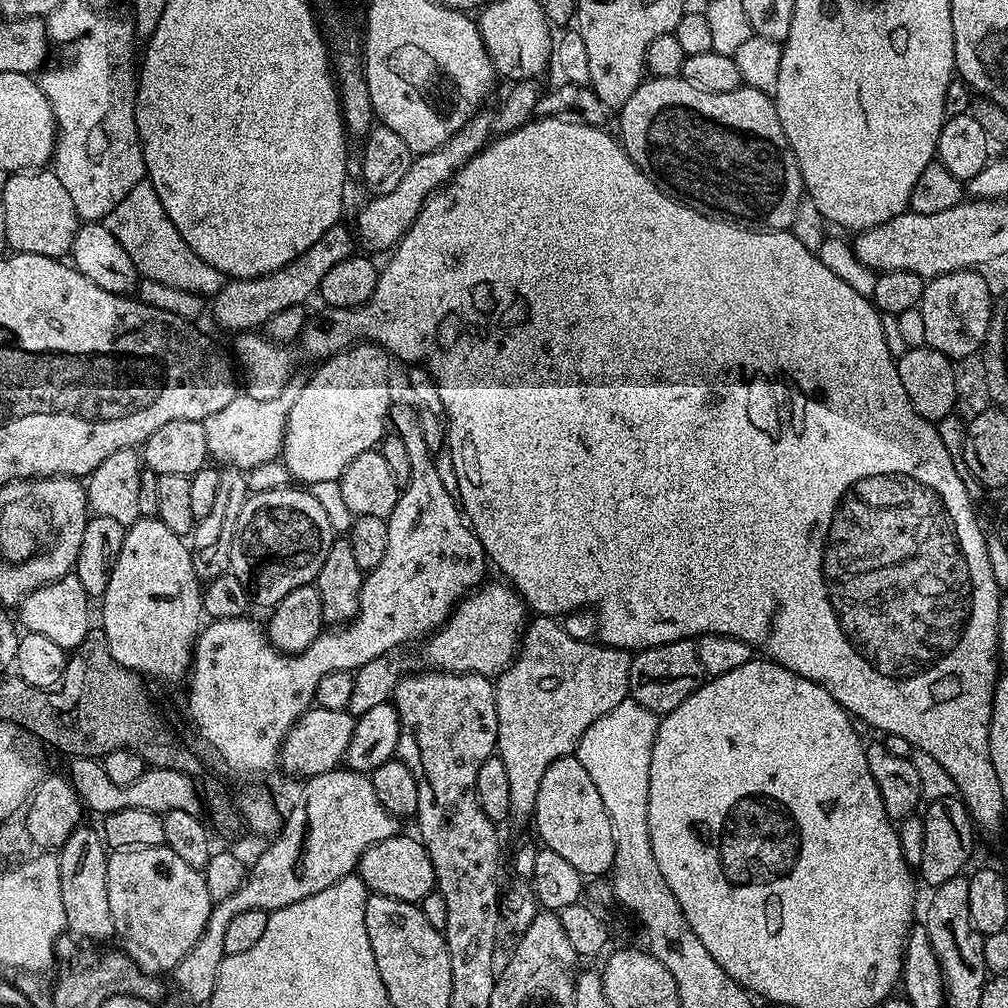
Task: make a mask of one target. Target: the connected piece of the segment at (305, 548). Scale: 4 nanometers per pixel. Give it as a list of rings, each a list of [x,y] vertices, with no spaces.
[[[285,486],[254,492],[249,495],[230,546],[230,569],[233,576],[246,586],[249,597],[260,604],[275,606],[290,590],[315,581],[330,546],[334,533],[318,499],[300,486]]]

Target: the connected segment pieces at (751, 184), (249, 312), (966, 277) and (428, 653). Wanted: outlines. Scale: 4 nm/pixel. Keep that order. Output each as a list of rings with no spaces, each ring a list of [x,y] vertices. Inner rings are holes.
[[[679,76],[648,78],[618,109],[618,116],[618,136],[628,157],[640,167],[642,174],[656,183],[658,190],[685,208],[757,230],[791,229],[794,214],[805,195],[804,179],[800,177],[800,167],[782,130],[776,101],[769,93],[741,86],[726,94],[710,94],[690,86],[690,82]]]
[[[341,222],[330,226],[330,230],[326,230],[326,234],[322,234],[322,238],[318,238],[318,242],[314,242],[306,254],[298,254],[298,258],[294,258],[294,262],[286,262],[282,270],[274,270],[258,278],[229,279],[224,289],[211,301],[210,316],[212,312],[213,318],[226,331],[239,334],[263,329],[268,320],[274,318],[274,314],[287,310],[289,306],[307,305],[307,300],[319,293],[322,278],[326,278],[326,270],[330,270],[330,266],[338,266],[338,262],[357,251],[353,229],[349,225],[347,228],[346,224]]]
[[[965,270],[931,277],[924,285],[919,306],[926,325],[927,347],[938,350],[953,362],[979,353],[992,320],[993,303],[987,279],[979,271]]]
[[[481,583],[457,604],[448,619],[423,641],[424,660],[437,672],[476,672],[495,678],[516,658],[526,627],[526,605],[519,592],[507,583]]]

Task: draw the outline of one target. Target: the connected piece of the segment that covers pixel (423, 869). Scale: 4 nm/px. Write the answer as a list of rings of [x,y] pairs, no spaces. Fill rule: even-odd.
[[[397,834],[364,851],[358,865],[358,876],[368,887],[369,893],[419,905],[420,901],[433,892],[436,888],[436,875],[430,854],[424,849],[423,843],[415,835],[412,836]]]

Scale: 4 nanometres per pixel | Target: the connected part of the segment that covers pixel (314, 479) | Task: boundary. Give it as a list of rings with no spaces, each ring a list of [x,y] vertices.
[[[357,342],[351,348],[329,360],[304,384],[304,389],[296,392],[296,401],[288,415],[282,463],[293,481],[309,486],[318,482],[339,481],[340,476],[358,458],[358,454],[373,451],[386,435],[386,425],[390,420],[390,409],[394,403],[392,388],[388,385],[389,353],[379,344]]]

